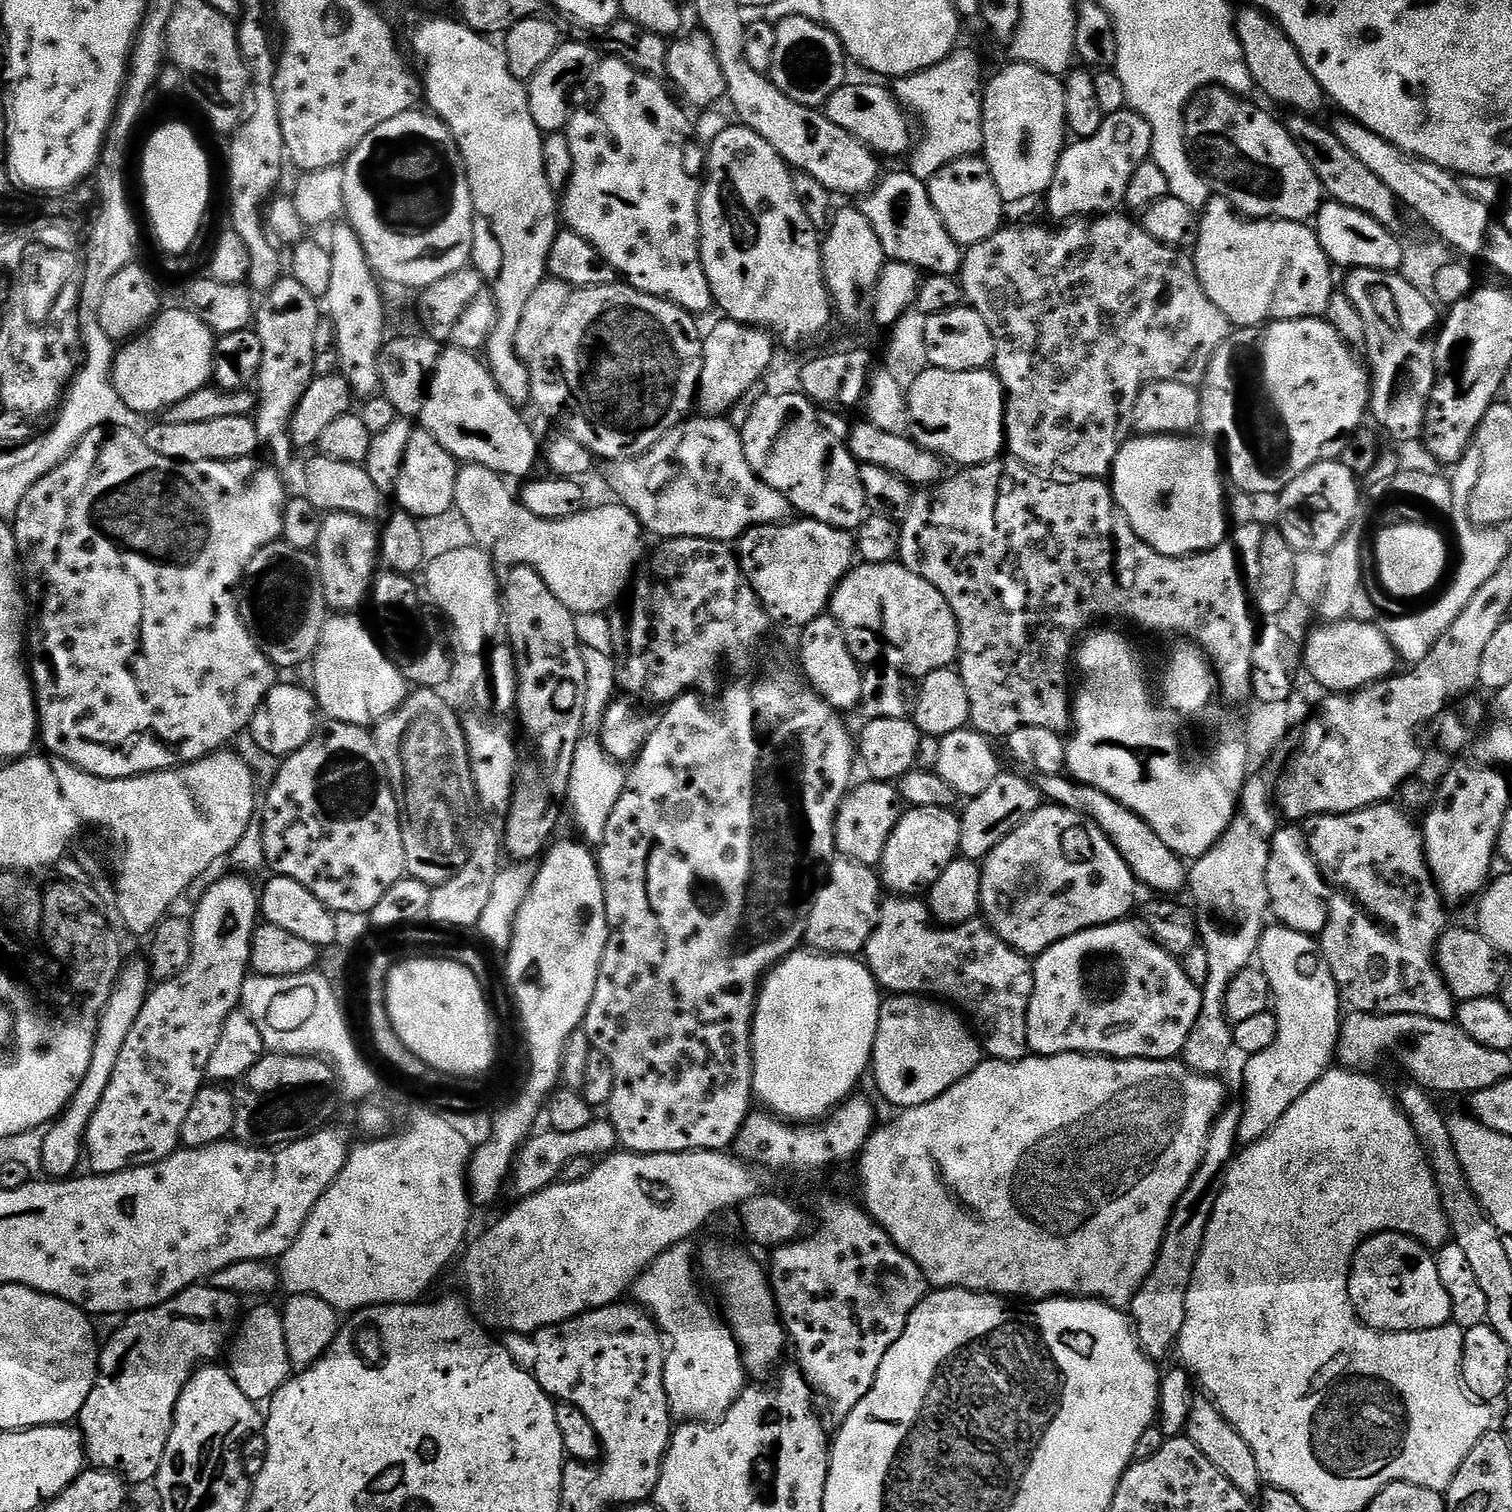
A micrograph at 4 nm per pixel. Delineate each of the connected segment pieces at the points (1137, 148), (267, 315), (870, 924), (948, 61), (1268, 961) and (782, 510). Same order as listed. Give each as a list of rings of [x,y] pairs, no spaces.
[[[1131,110],[1124,112],[1109,111],[1104,117],[1102,126],[1090,138],[1077,139],[1076,144],[1069,143],[1060,156],[1058,166],[1054,170],[1052,184],[1048,187],[1046,201],[1048,200],[1048,212],[1056,222],[1071,222],[1077,218],[1095,218],[1117,211],[1116,207],[1124,204],[1124,195],[1130,186],[1130,178],[1134,178],[1134,170],[1138,170],[1140,164],[1145,163],[1152,155],[1152,131],[1138,113]]]
[[[290,274],[281,275],[280,280],[259,297],[254,308],[254,330],[258,338],[262,338],[262,366],[254,385],[258,393],[254,419],[260,448],[272,455],[271,463],[276,466],[290,463],[294,455],[290,422],[302,394],[306,394],[306,386],[317,377],[314,330],[318,330],[321,318],[321,301],[311,296]]]
[[[833,859],[826,879],[812,901],[808,925],[804,927],[803,943],[811,951],[825,956],[855,957],[863,953],[880,917],[880,892],[882,885],[879,875],[869,865],[859,864],[856,860]]]
[[[964,46],[957,47],[942,62],[921,72],[901,76],[895,81],[894,95],[900,101],[900,107],[915,119],[917,116],[924,127],[924,137],[921,140],[919,137],[914,151],[907,157],[909,160],[906,168],[914,178],[926,182],[934,178],[934,174],[938,174],[942,166],[958,158],[975,156],[983,149],[985,83],[986,75],[980,70],[979,58],[971,56]]]
[[[1276,922],[1265,927],[1260,935],[1260,950],[1258,953],[1258,966],[1266,974],[1268,985],[1272,991],[1274,1001],[1274,1015],[1276,1017],[1276,1033],[1274,1042],[1266,1046],[1258,1054],[1247,1057],[1244,1064],[1244,1100],[1240,1109],[1240,1121],[1238,1122],[1237,1141],[1247,1146],[1262,1140],[1266,1133],[1272,1129],[1294,1106],[1294,1102],[1318,1078],[1322,1078],[1329,1068],[1333,1067],[1336,1049],[1336,1039],[1340,1036],[1342,1023],[1342,1001],[1340,987],[1334,982],[1334,974],[1330,974],[1330,966],[1324,960],[1324,954],[1320,951],[1319,943],[1313,937],[1302,934],[1298,930],[1285,928],[1283,924]]]
[[[703,414],[693,415],[691,418],[681,420],[678,426],[674,426],[660,439],[653,448],[646,454],[635,456],[629,460],[614,460],[605,463],[602,473],[606,478],[606,482],[612,487],[615,499],[624,507],[628,508],[638,518],[641,529],[645,533],[653,532],[659,538],[671,538],[674,536],[697,536],[698,538],[706,538],[707,540],[718,540],[721,542],[736,542],[744,533],[749,532],[754,526],[762,526],[763,524],[782,524],[785,523],[793,515],[794,509],[792,503],[782,494],[778,494],[778,490],[774,490],[770,486],[766,486],[766,482],[762,482],[754,474],[754,470],[750,470],[750,462],[746,462],[746,454],[744,453],[744,443],[740,437],[741,429],[733,426],[728,418],[719,416],[705,416]]]

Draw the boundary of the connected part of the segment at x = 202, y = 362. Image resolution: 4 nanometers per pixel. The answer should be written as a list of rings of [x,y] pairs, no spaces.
[[[183,307],[161,311],[143,332],[129,339],[116,353],[112,381],[117,401],[132,412],[156,414],[174,406],[174,402],[182,402],[182,398],[194,394],[194,390],[205,387],[212,380],[216,341],[212,329]]]

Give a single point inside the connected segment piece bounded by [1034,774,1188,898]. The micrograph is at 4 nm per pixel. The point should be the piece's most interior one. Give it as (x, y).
(1152, 862)

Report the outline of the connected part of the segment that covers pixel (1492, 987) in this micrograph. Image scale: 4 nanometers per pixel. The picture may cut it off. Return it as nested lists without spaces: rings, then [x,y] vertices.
[[[1475,927],[1445,928],[1436,943],[1434,963],[1441,978],[1452,992],[1453,1001],[1463,1002],[1474,998],[1490,998],[1503,989],[1504,980],[1510,975],[1509,961]]]

